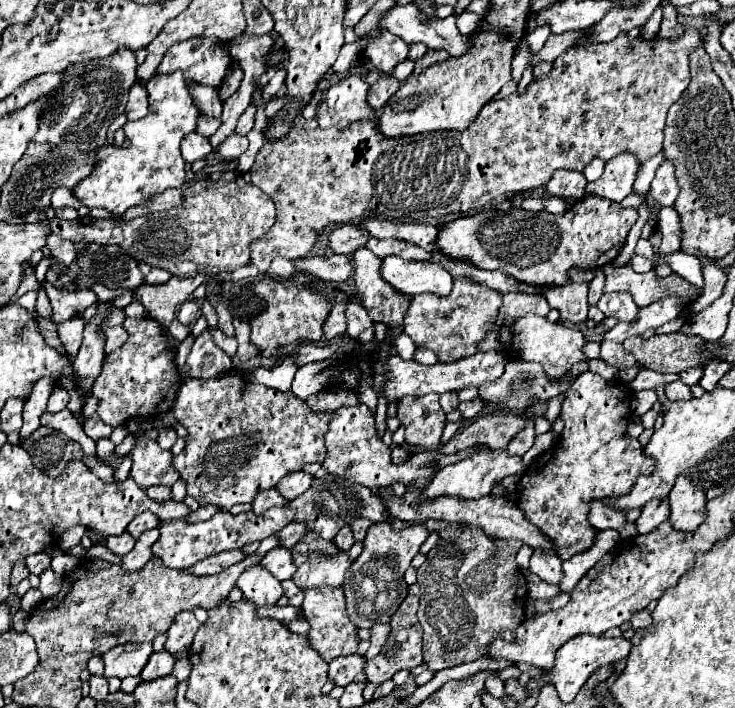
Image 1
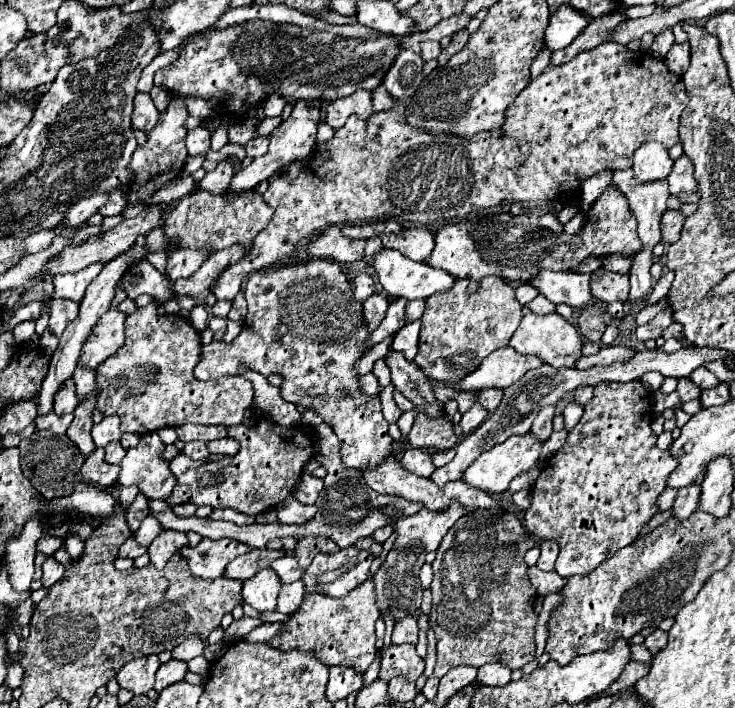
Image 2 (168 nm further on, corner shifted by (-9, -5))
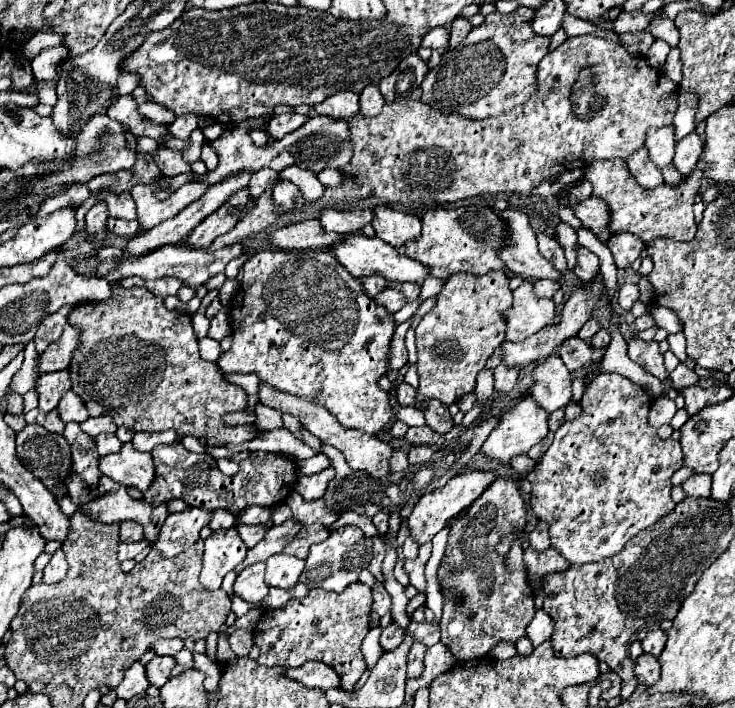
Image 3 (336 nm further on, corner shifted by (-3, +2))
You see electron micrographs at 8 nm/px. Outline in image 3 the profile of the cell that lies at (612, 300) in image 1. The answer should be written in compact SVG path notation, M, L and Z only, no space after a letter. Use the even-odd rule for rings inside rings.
M639 149L635 151L629 159L627 159L627 169L633 175L633 179L645 187L645 189L655 189L659 185L663 185L663 175L661 171L649 161L647 149Z

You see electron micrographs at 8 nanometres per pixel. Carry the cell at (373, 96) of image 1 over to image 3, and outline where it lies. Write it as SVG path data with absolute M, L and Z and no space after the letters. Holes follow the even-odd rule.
M367 85L363 91L361 91L361 99L359 99L359 105L361 105L361 113L367 115L367 117L375 117L381 113L381 107L383 107L385 99L383 95L379 93L379 89L375 85Z

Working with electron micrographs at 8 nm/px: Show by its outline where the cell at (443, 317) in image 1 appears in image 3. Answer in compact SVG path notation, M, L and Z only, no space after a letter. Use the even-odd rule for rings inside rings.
M491 271L483 277L455 273L445 279L435 307L421 319L415 329L417 373L421 399L435 397L445 405L455 403L465 393L473 393L475 379L485 361L505 339L505 309L511 307L511 289L505 271Z

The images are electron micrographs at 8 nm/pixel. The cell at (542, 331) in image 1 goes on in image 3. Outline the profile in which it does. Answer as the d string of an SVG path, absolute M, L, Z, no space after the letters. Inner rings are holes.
M525 281L513 291L513 305L505 311L507 317L507 337L505 341L525 341L547 325L555 323L555 303L553 299L537 299L533 295L531 283Z

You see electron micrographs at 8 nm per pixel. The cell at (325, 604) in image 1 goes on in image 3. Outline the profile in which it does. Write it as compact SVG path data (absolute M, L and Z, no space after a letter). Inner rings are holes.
M355 581L341 593L311 589L301 599L291 599L285 607L265 609L261 621L253 629L255 645L259 645L261 665L299 667L307 661L323 661L341 675L341 689L351 691L365 673L361 641L369 631L369 613L373 605L371 587Z

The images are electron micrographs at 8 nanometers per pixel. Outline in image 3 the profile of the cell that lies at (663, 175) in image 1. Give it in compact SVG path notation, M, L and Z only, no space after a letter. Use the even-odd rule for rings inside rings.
M689 133L689 135L683 137L681 141L677 141L673 165L677 167L677 171L679 171L683 177L689 177L689 175L695 171L701 153L703 153L701 139L697 137L697 133Z

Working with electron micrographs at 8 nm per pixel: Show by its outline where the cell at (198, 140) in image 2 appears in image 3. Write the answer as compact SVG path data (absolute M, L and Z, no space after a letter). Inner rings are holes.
M181 115L171 123L171 135L175 139L189 139L189 135L197 129L197 115Z

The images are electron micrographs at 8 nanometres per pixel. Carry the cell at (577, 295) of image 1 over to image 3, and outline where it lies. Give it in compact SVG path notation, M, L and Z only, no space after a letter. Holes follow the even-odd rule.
M501 211L501 217L505 219L509 227L507 241L499 249L499 257L505 261L507 269L523 277L525 281L537 281L537 279L551 279L561 281L563 275L549 263L545 257L541 257L535 241L535 231L531 229L527 215L521 211Z

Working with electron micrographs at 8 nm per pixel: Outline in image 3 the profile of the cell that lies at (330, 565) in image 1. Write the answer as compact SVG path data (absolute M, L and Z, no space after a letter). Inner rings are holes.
M345 525L345 527L339 527L337 531L331 531L329 539L325 539L319 545L311 545L307 561L305 561L305 569L299 577L299 581L303 585L307 585L309 589L319 587L319 589L327 589L327 591L343 591L349 583L357 581L359 571L369 565L373 553L371 553L371 547L367 547L367 545L369 545L367 537L355 525Z

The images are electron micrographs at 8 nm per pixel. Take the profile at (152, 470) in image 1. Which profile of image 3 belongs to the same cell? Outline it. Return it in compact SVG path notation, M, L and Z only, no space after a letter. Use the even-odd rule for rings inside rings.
M123 443L119 453L99 457L99 471L125 487L137 487L139 491L149 489L155 479L151 453L141 453L133 449L131 443Z

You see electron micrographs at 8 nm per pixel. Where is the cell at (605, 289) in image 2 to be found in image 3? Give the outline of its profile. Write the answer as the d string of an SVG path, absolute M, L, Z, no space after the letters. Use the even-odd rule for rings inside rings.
M579 247L577 251L577 265L575 265L575 275L583 281L583 283L591 283L599 277L599 257L595 253L591 253L585 247Z

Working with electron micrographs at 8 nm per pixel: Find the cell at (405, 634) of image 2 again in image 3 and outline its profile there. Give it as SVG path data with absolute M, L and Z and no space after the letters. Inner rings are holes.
M411 621L405 627L405 633L411 635L415 641L427 645L427 647L439 643L439 625L437 623L415 623L415 621Z

